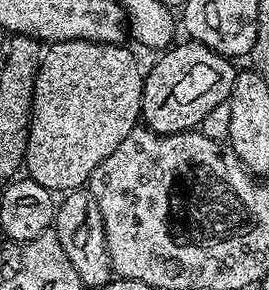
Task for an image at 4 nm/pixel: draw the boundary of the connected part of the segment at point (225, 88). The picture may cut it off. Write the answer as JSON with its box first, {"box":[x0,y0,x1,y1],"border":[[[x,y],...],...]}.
{"box":[142,40,237,134],"border":[[[183,40],[162,51],[146,71],[143,80],[142,121],[154,134],[180,134],[194,130],[217,108],[228,101],[237,73],[232,59],[221,56],[200,42]]]}

